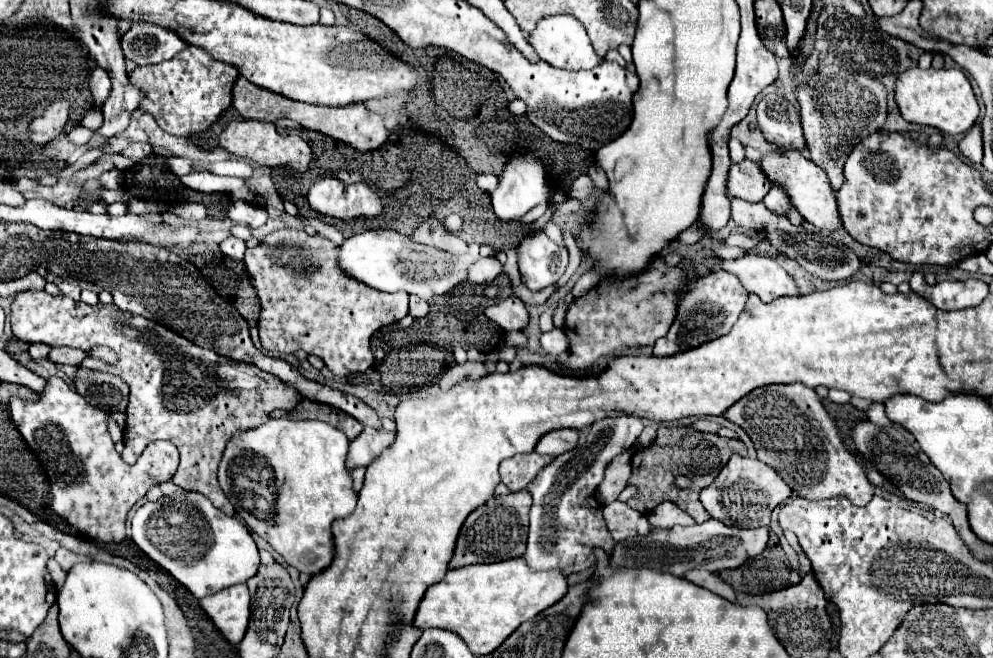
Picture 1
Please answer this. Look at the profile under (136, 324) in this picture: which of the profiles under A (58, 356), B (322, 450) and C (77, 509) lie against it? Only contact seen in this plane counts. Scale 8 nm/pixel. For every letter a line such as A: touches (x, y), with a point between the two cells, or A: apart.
A: touches (70, 347)
B: touches (220, 462)
C: touches (145, 449)

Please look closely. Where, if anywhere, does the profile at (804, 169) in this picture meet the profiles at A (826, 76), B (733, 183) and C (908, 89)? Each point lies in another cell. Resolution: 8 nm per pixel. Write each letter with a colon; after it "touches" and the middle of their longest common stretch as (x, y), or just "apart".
A: touches (826, 174)
B: touches (764, 174)
C: apart

